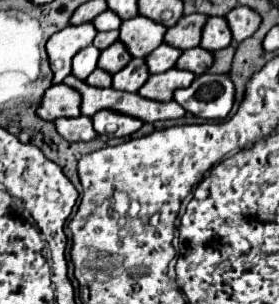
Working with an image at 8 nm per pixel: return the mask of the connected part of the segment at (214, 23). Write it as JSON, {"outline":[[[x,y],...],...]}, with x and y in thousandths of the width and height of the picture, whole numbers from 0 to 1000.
{"outline":[[[742,56],[713,155],[771,174],[814,148],[828,148],[828,102],[814,95],[814,69],[799,56]]]}

